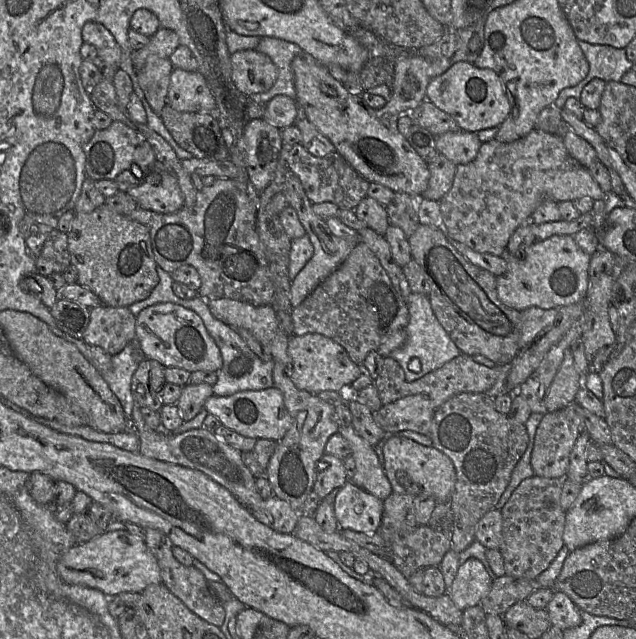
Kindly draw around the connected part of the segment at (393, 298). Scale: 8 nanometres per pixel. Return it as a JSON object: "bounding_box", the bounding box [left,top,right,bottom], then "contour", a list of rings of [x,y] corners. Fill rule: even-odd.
{"bounding_box":[292,242,409,364],"contour":[[[359,242],[346,260],[323,280],[297,307],[292,310],[293,334],[322,334],[340,344],[356,364],[363,363],[368,354],[377,351],[383,340],[390,334],[406,329],[409,321],[407,301],[392,284],[387,272],[376,255],[364,242]]]}

